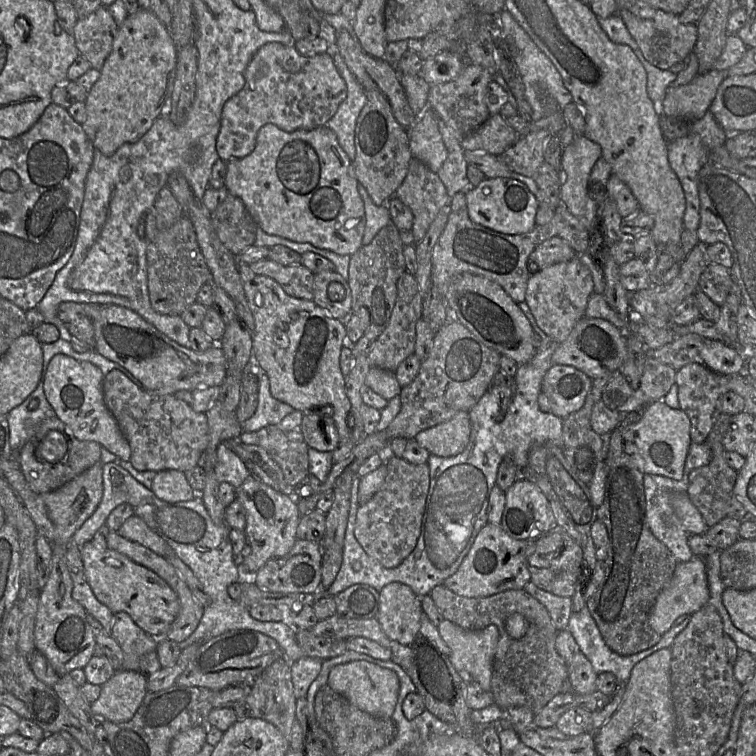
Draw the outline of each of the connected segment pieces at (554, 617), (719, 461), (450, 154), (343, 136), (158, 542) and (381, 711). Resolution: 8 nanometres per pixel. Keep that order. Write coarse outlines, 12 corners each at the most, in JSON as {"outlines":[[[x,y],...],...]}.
{"outlines":[[[523,588],[547,609],[558,631],[566,630],[572,614],[572,598],[538,588]],[[720,414],[708,465],[690,472],[687,493],[709,527],[748,512],[734,494],[725,459],[732,415]],[[441,120],[447,158],[436,174],[448,196],[471,187],[462,138]],[[339,53],[334,65],[347,95],[325,126],[337,136],[351,161],[355,159],[357,118],[366,104],[365,91]],[[136,515],[117,534],[143,545],[161,557],[172,548]],[[364,660],[334,666],[328,685],[358,709],[392,717],[393,670]]]}

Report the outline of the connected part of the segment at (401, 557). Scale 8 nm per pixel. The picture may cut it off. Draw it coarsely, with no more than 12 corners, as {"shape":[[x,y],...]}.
{"shape":[[392,457],[357,511],[368,556],[399,566],[415,549],[430,486],[427,463]]}

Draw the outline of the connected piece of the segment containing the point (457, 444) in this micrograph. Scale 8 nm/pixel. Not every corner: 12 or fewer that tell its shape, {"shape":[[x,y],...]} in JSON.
{"shape":[[468,411],[418,433],[440,457],[462,453],[471,434]]}

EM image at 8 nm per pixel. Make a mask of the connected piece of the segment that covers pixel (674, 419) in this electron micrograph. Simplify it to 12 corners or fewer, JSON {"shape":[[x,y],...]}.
{"shape":[[656,401],[622,435],[644,474],[680,481],[691,422]]}

